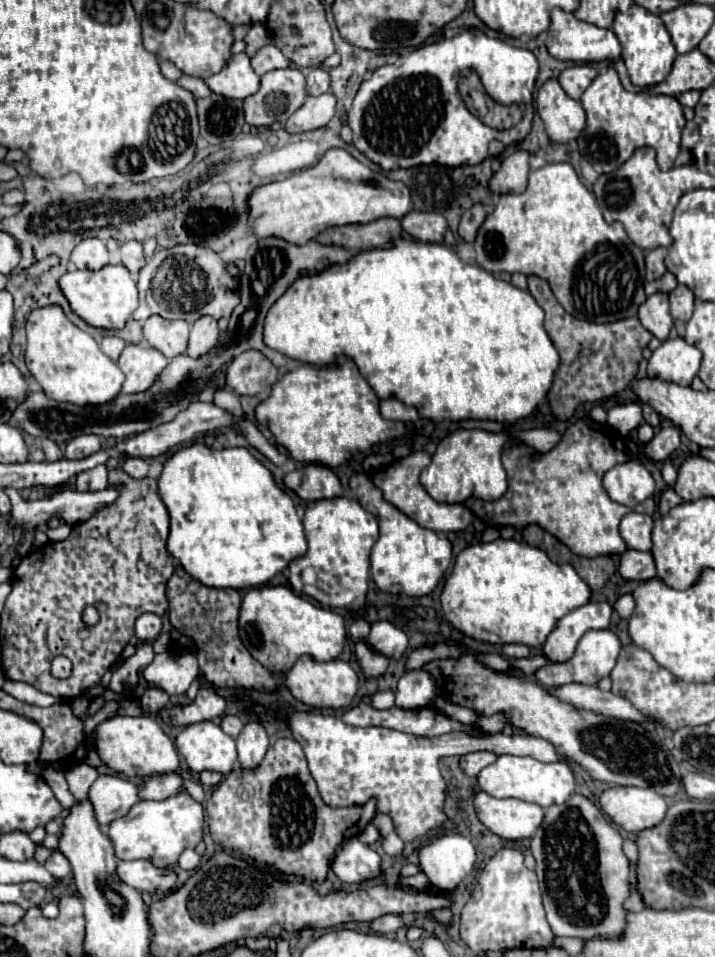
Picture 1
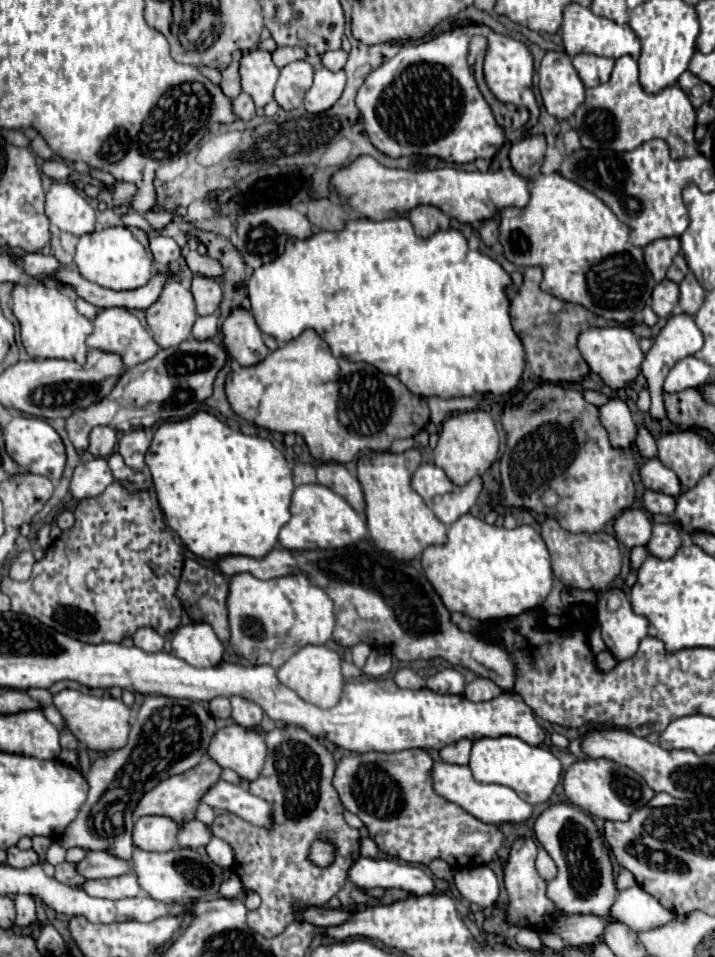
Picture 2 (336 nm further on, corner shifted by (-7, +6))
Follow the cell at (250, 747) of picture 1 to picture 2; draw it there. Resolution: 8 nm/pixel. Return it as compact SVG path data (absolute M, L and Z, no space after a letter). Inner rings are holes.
M232 696L230 706L232 706L232 720L244 728L256 728L264 716L262 708L256 702L250 702L242 696Z

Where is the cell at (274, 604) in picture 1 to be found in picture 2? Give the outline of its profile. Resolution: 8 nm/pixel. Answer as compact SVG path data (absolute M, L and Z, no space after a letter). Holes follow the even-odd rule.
M234 574L228 582L228 622L230 646L252 666L268 664L280 668L294 652L306 644L326 644L332 638L334 612L328 594L310 584L302 574L288 574L258 580L252 574Z

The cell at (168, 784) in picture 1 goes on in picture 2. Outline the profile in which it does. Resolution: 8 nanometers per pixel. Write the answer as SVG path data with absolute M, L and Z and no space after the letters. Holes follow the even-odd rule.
M220 780L220 784L216 784L216 788L208 792L208 796L204 796L204 802L212 808L236 814L254 826L262 826L268 830L272 828L272 816L274 816L272 802L250 794L248 788L244 786Z

